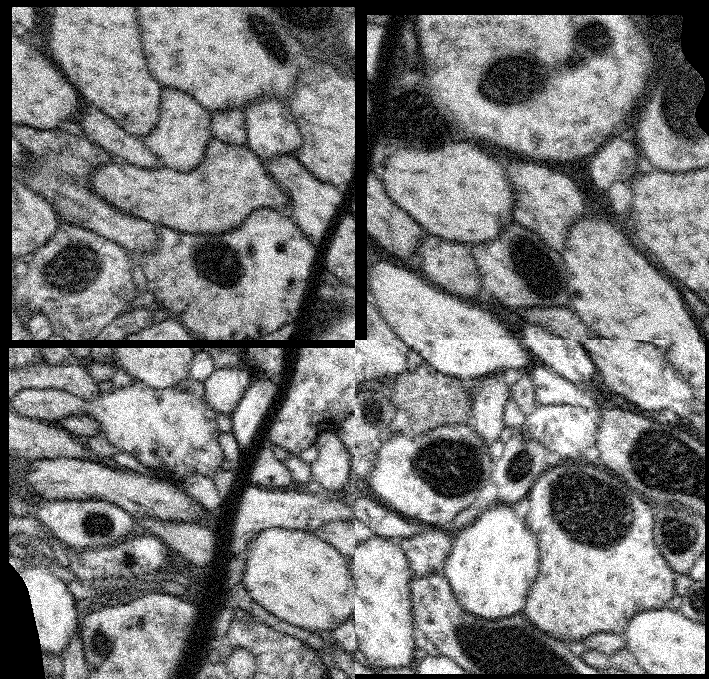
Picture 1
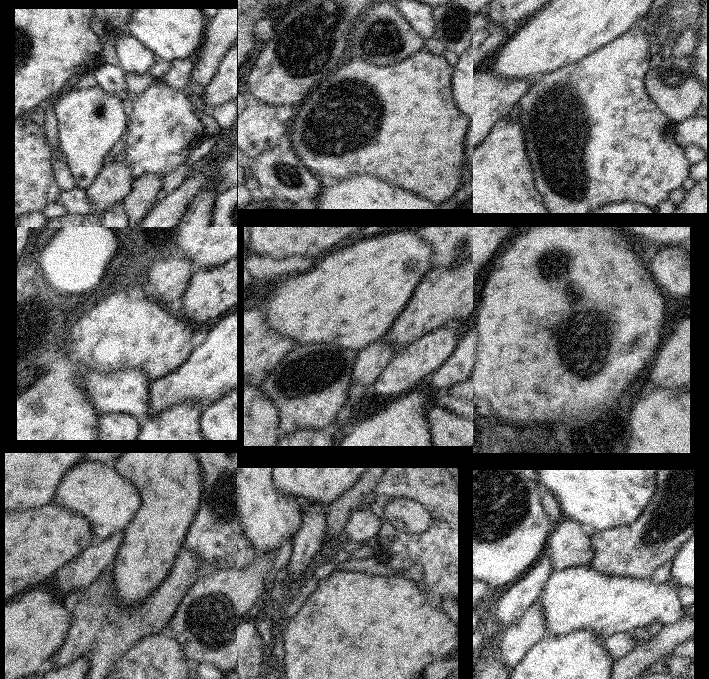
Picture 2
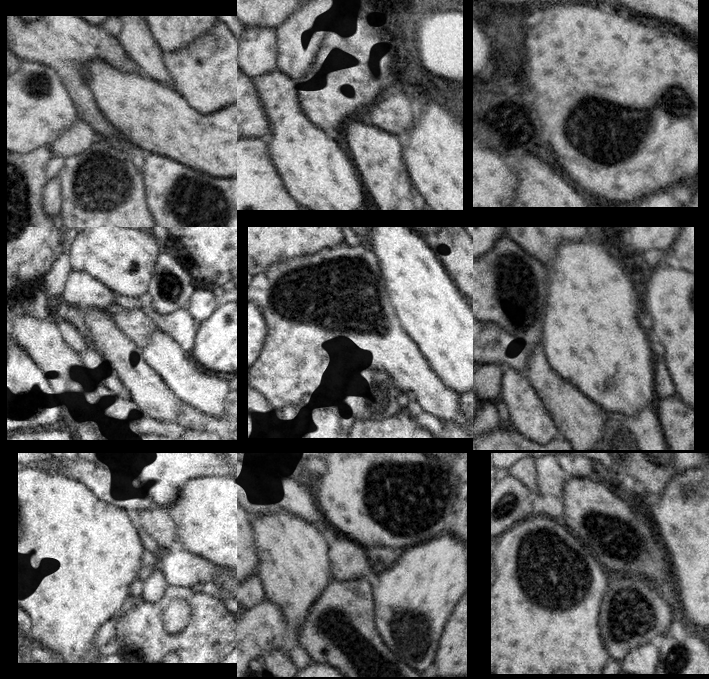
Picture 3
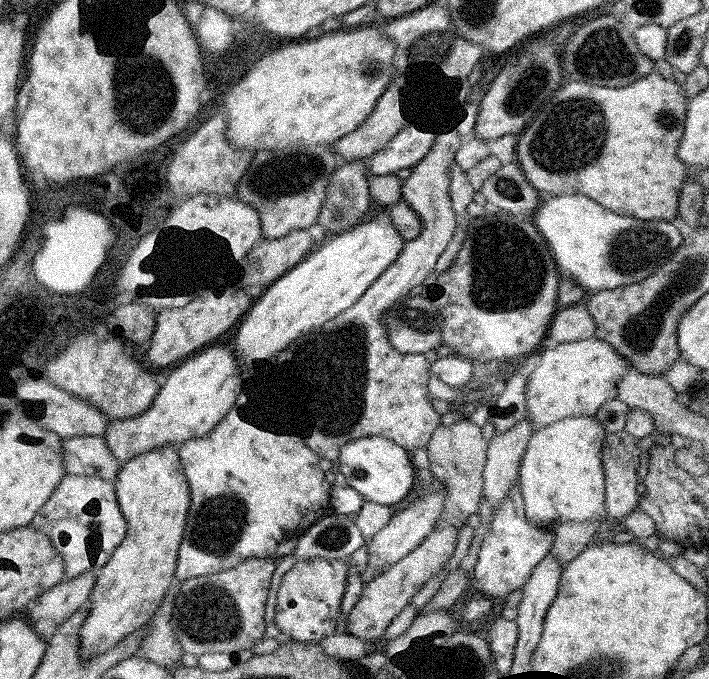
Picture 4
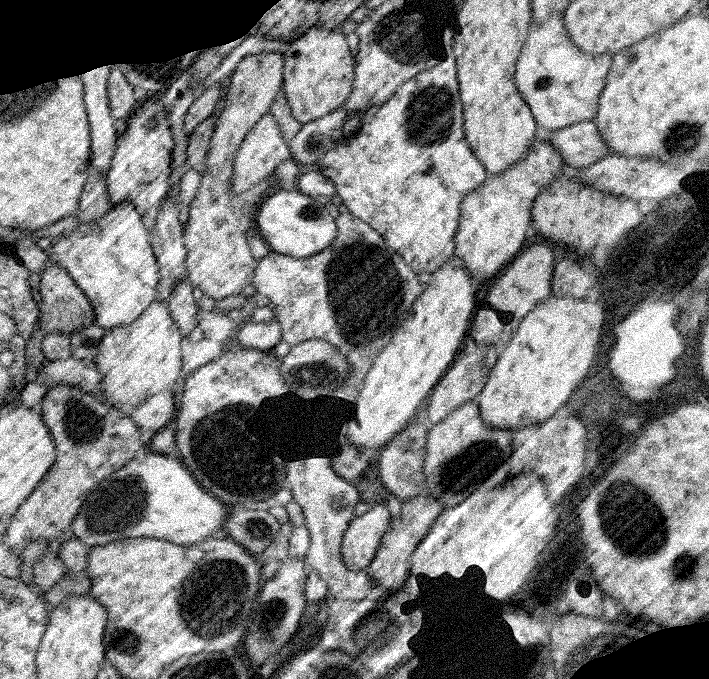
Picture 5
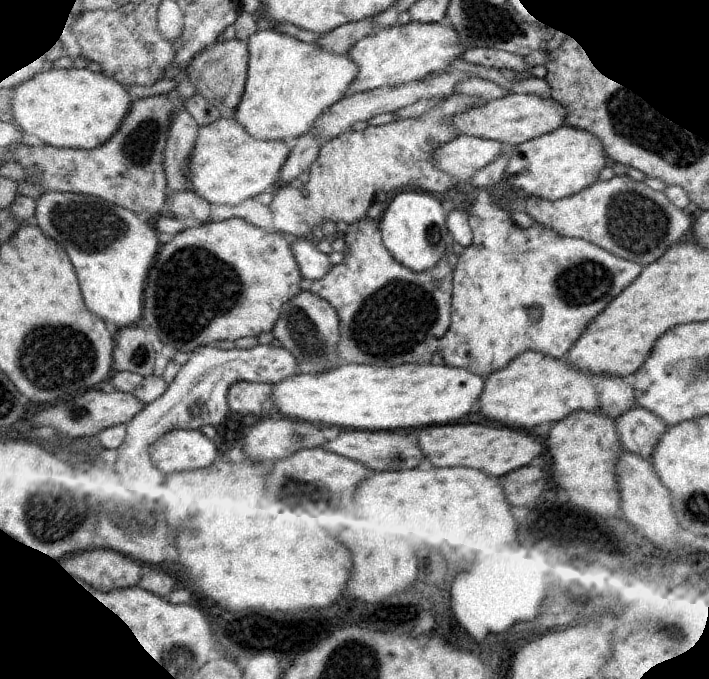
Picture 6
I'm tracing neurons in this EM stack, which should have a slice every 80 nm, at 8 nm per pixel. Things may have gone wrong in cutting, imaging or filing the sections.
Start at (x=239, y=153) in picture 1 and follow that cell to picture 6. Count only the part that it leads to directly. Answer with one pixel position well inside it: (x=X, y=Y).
(x=687, y=282)

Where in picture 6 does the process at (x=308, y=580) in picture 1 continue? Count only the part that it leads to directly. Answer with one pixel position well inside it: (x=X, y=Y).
(x=289, y=83)

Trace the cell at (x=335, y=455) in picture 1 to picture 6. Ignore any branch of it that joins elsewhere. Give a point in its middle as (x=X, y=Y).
(x=312, y=263)

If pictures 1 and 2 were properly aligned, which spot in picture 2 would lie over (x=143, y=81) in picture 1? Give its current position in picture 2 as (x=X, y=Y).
(x=47, y=512)

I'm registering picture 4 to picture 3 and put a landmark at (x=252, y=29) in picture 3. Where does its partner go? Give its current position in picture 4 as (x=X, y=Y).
(x=72, y=460)

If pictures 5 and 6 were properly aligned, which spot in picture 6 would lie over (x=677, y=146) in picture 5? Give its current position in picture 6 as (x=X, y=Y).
(x=682, y=511)

